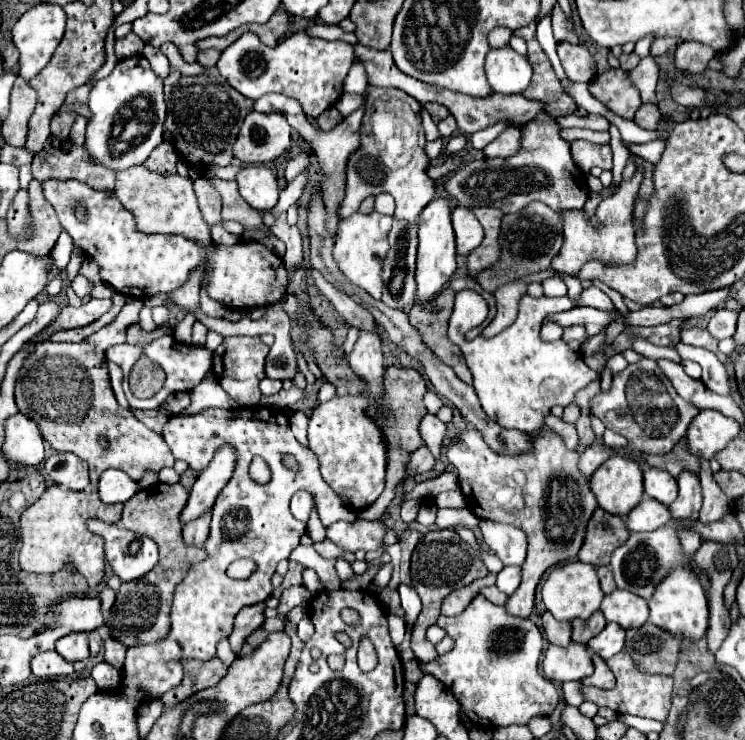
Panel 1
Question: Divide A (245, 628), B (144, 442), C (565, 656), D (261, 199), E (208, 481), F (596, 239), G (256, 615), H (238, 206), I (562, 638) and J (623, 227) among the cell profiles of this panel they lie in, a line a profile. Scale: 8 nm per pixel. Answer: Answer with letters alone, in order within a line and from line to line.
A G
B
C
D
E
F J
H
I

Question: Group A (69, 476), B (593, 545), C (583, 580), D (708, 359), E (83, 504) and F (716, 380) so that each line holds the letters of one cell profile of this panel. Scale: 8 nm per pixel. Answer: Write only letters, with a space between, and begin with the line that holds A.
A
B
C
D F
E

